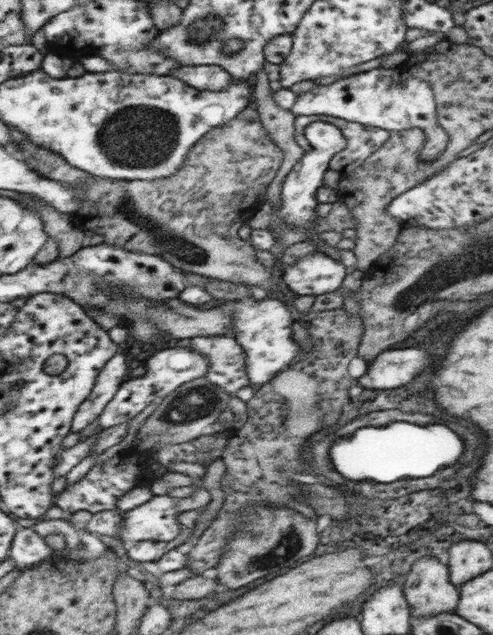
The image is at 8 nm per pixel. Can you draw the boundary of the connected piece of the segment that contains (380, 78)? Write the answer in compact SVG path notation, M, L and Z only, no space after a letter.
M381 66L301 93L289 112L293 116L334 116L388 131L407 128L421 128L424 131L438 125L435 95L429 81Z

